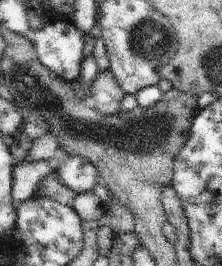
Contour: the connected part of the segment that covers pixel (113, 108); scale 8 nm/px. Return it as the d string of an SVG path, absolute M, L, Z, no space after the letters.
M110 70L97 73L90 96L102 115L118 115L125 95L126 92L116 83Z

